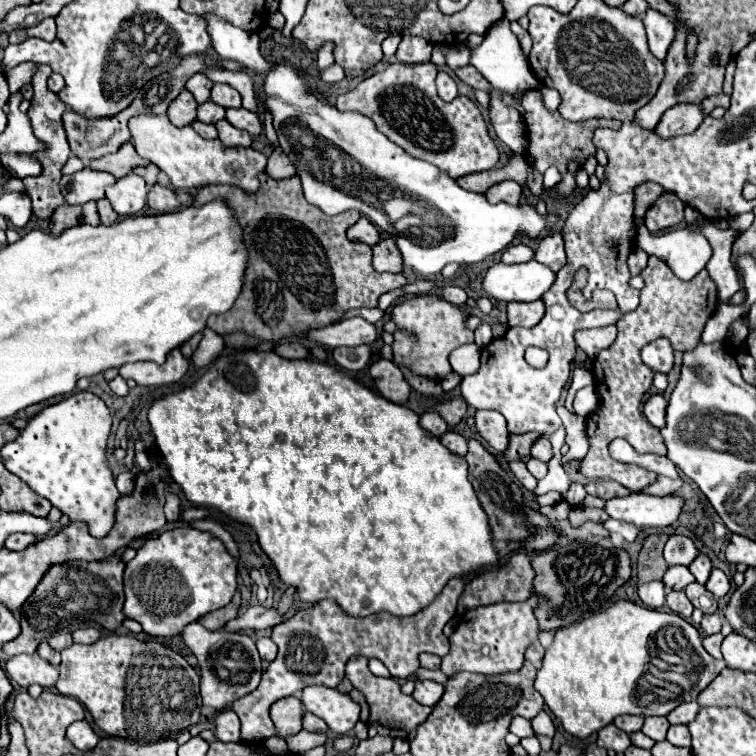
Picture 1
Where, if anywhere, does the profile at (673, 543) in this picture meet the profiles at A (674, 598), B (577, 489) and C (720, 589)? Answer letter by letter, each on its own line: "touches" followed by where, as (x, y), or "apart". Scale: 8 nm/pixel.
A: apart
B: apart
C: apart

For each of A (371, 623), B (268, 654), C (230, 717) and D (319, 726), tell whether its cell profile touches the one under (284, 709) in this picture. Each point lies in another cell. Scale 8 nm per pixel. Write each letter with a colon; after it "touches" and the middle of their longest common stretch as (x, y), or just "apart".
A: touches (272, 704)
B: apart
C: apart
D: touches (301, 720)

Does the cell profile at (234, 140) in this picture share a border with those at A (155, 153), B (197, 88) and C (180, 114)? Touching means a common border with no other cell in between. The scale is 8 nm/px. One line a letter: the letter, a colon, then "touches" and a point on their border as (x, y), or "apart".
A: touches (234, 146)
B: apart
C: apart

